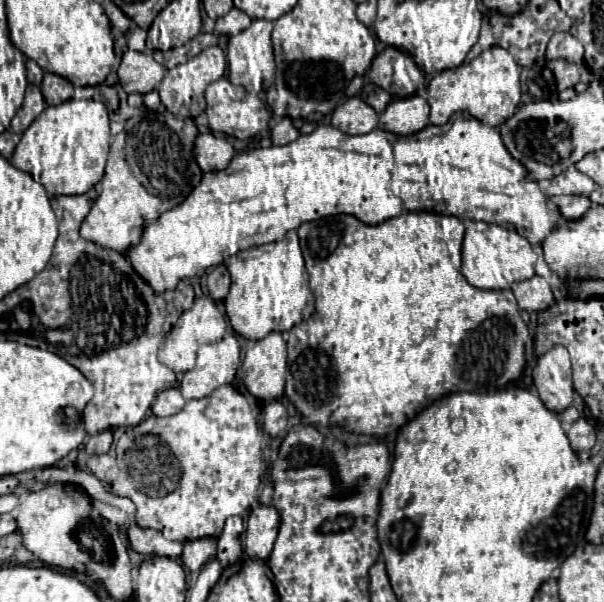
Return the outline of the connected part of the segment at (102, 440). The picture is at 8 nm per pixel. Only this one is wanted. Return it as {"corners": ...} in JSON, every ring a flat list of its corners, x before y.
{"corners":[[99,432,95,436,89,436,89,440,87,440,85,446,95,446,95,454,101,454,101,452,109,450,111,440,113,440,111,432]]}

